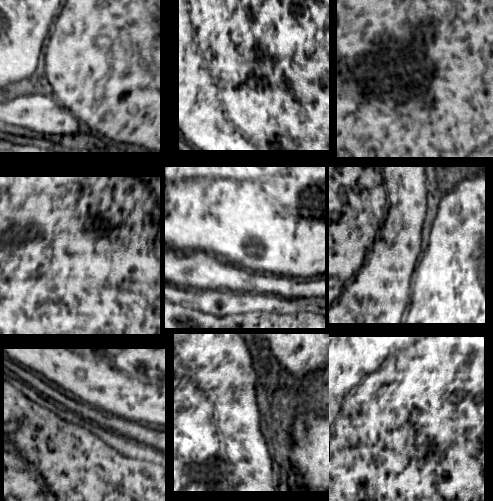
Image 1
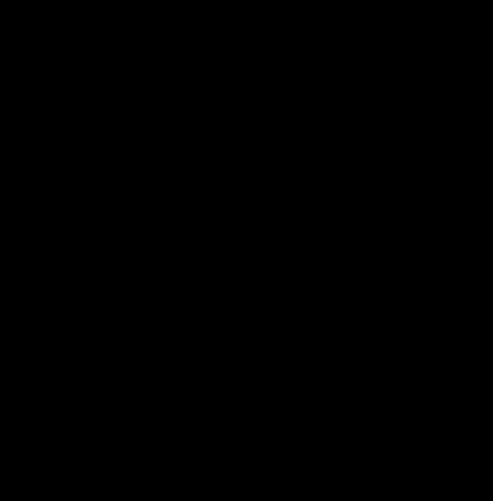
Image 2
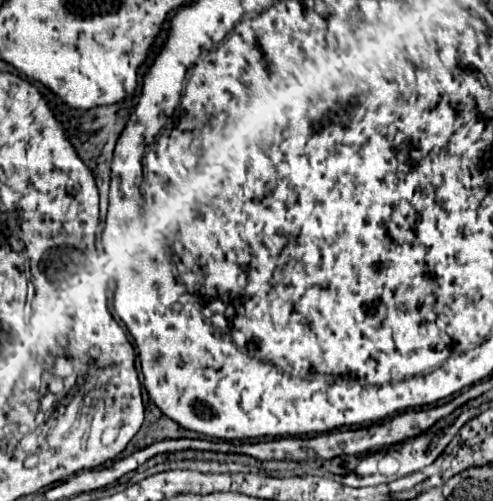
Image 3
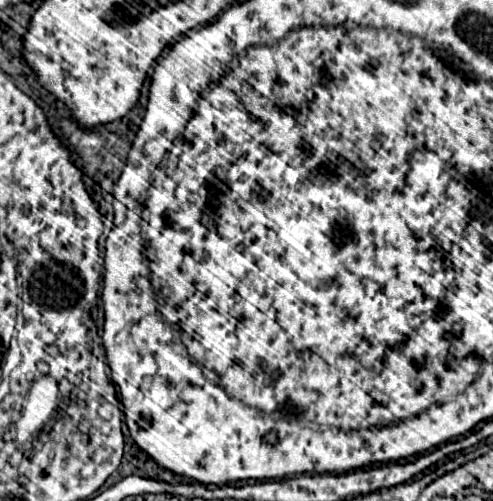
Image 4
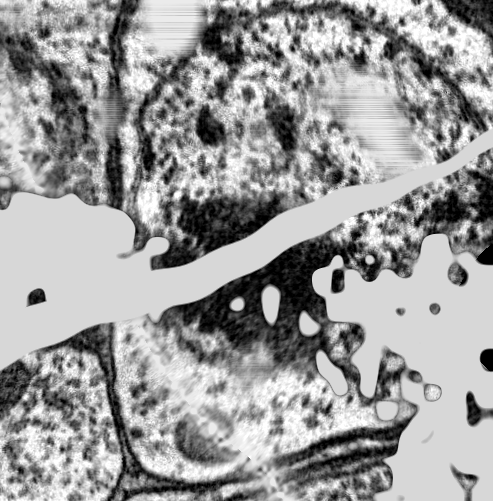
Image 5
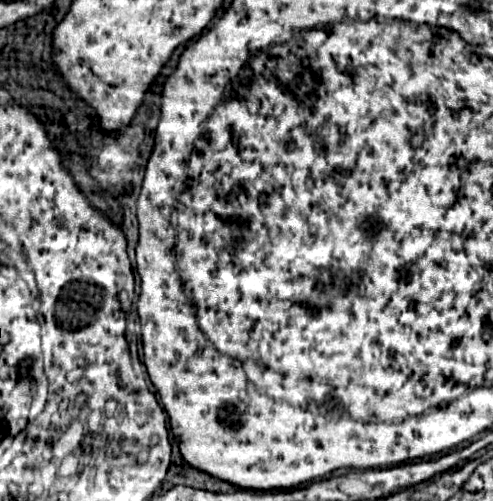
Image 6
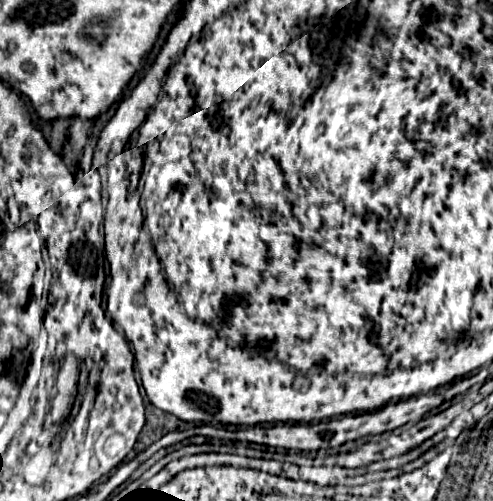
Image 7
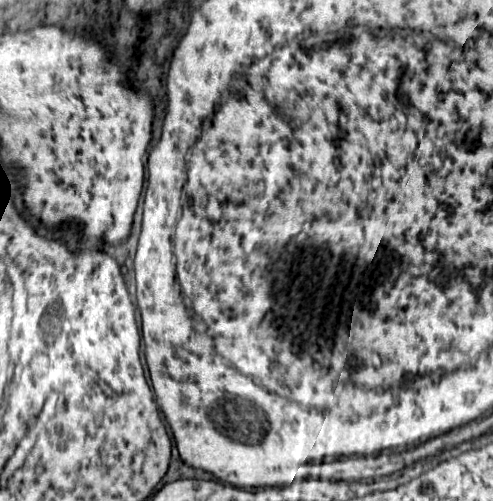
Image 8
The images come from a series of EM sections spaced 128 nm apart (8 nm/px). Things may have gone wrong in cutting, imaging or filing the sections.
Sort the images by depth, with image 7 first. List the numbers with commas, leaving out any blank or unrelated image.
7, 3, 4, 6, 1, 8, 5

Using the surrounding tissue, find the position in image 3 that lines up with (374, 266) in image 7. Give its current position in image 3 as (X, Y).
(376, 274)

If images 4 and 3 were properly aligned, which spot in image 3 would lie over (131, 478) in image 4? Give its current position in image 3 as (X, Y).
(154, 445)

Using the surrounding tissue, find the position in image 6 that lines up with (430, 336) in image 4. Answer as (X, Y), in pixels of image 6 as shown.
(464, 320)

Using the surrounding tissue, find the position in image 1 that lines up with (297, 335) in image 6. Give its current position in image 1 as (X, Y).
(431, 107)

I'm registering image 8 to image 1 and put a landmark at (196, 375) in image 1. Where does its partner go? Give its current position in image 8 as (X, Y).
(220, 83)

